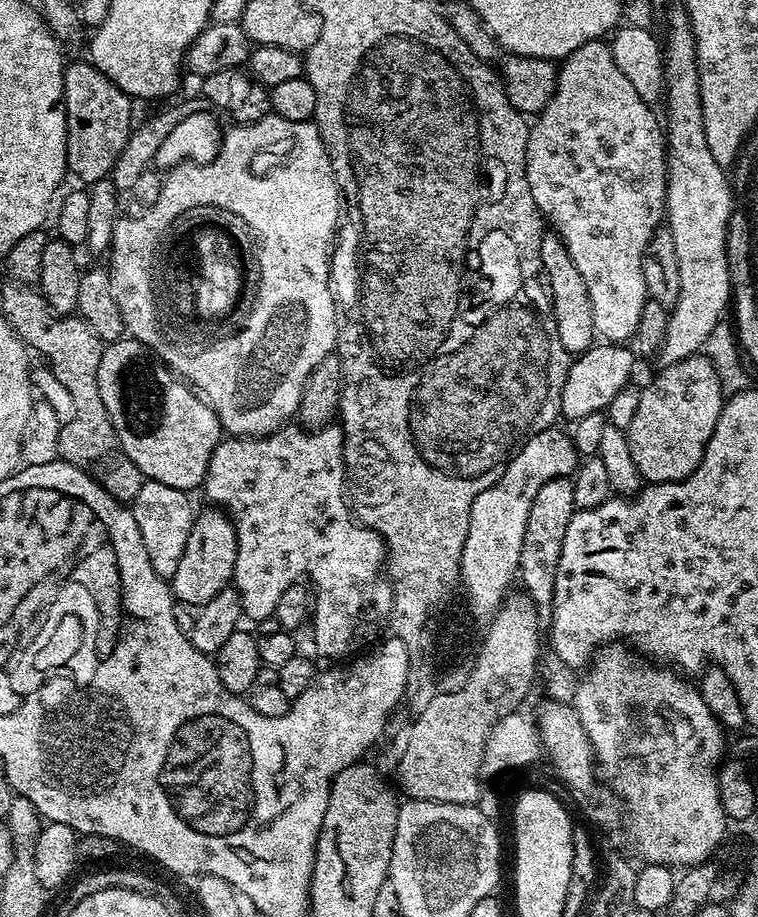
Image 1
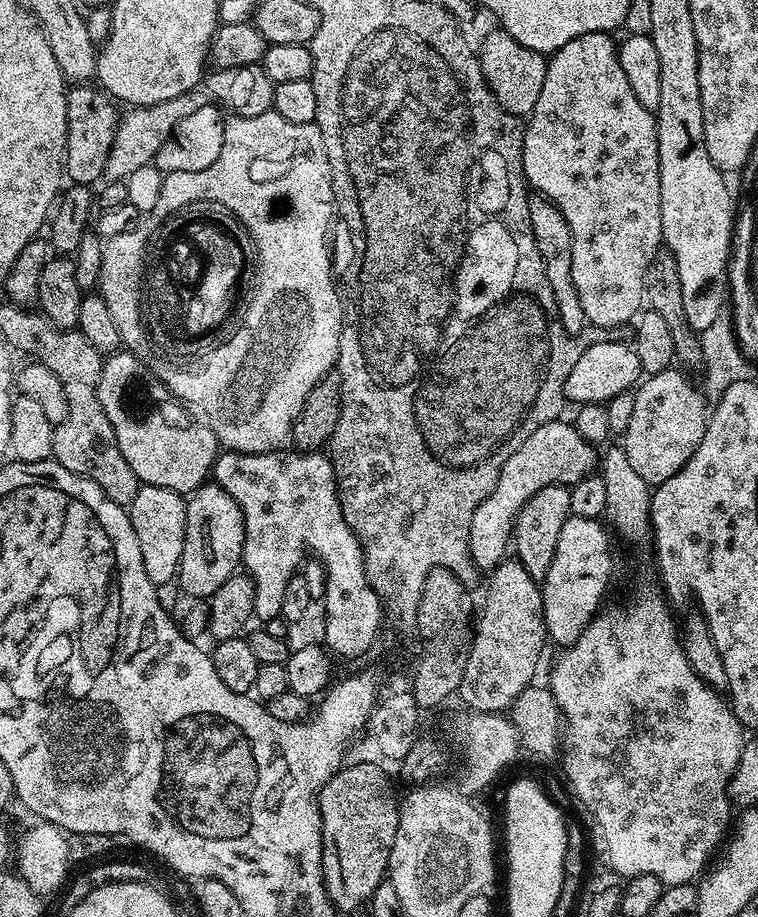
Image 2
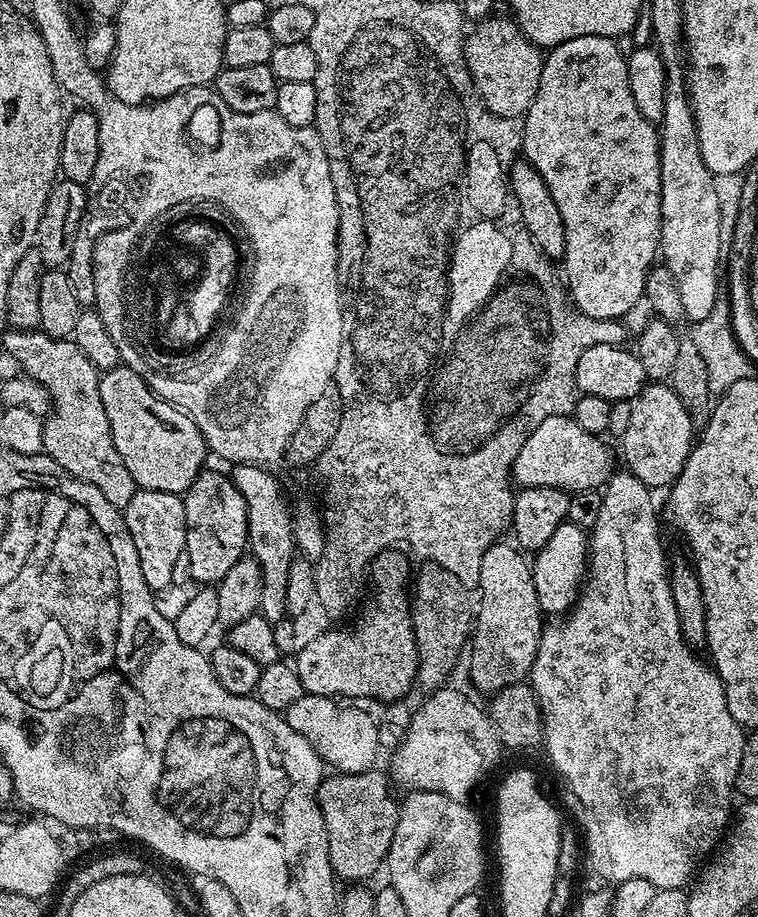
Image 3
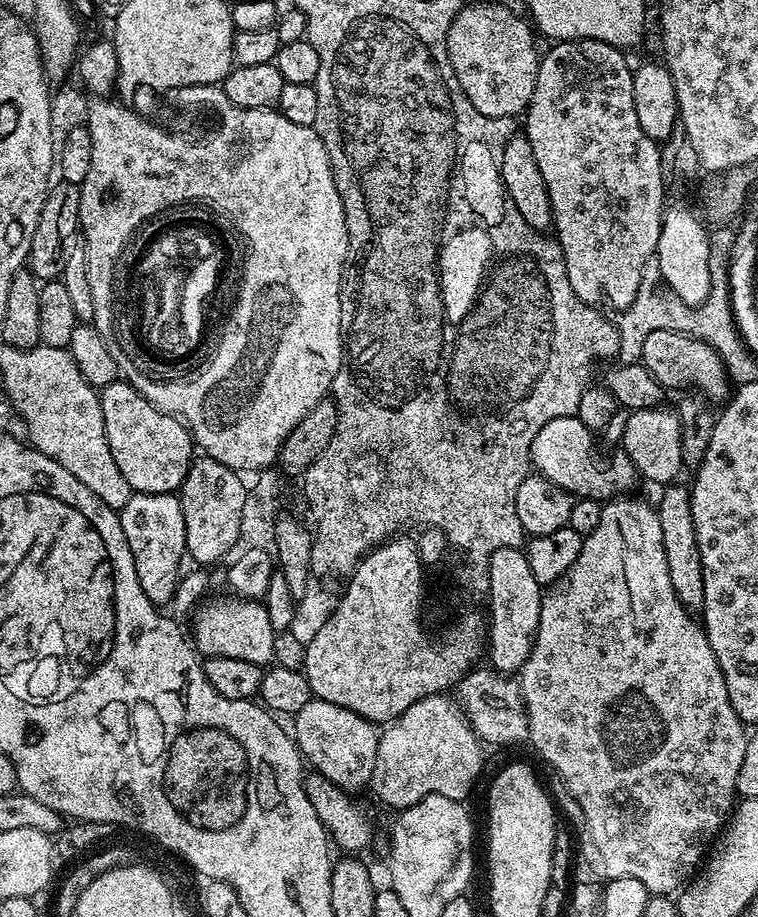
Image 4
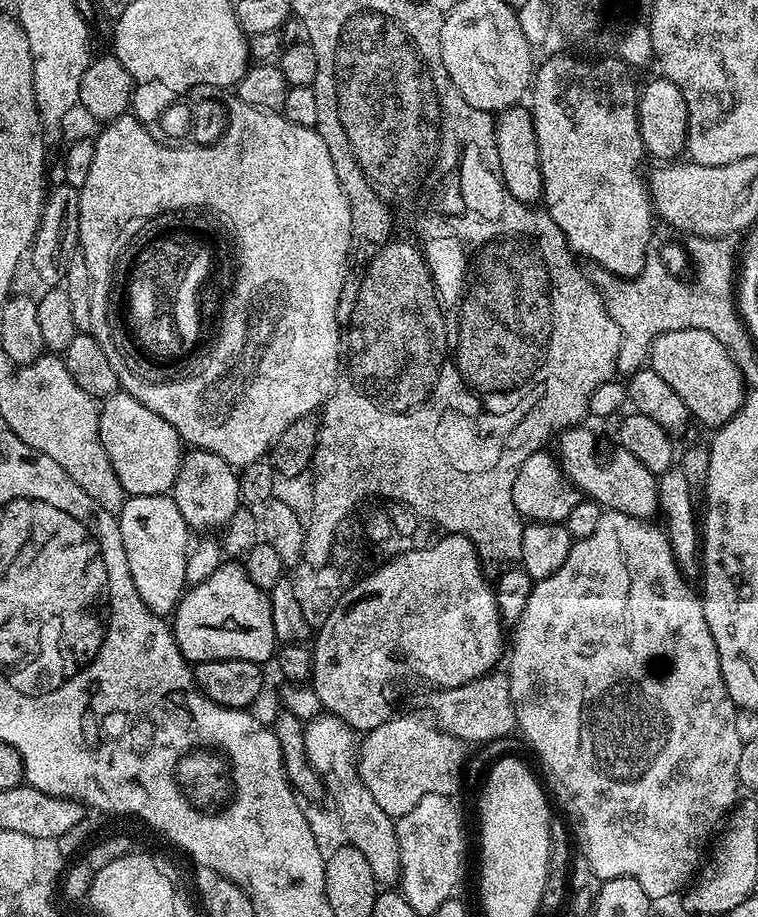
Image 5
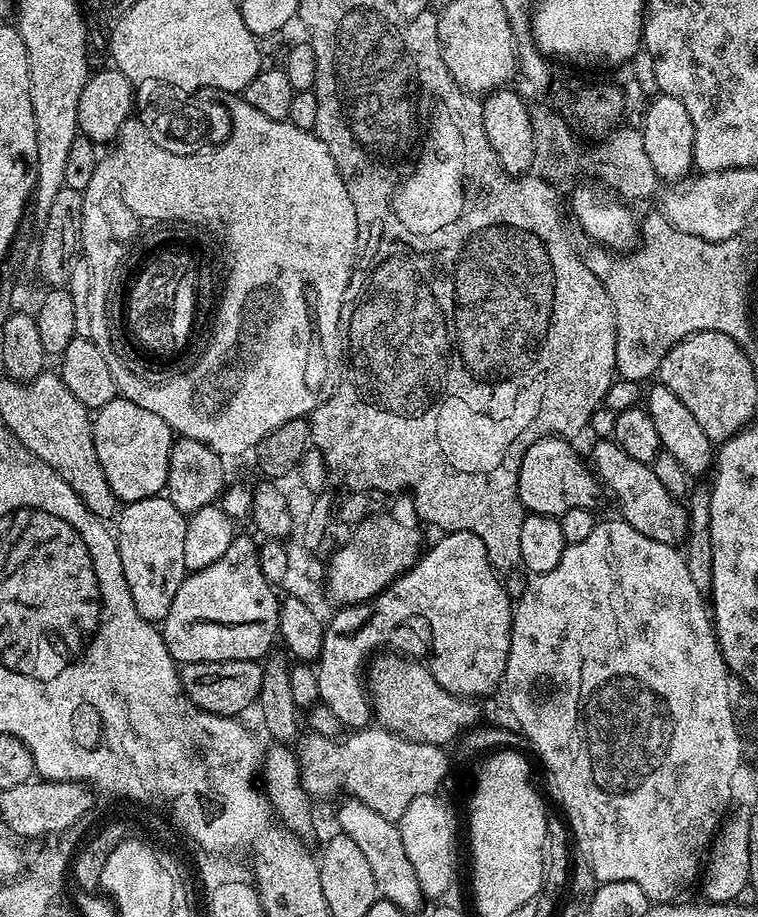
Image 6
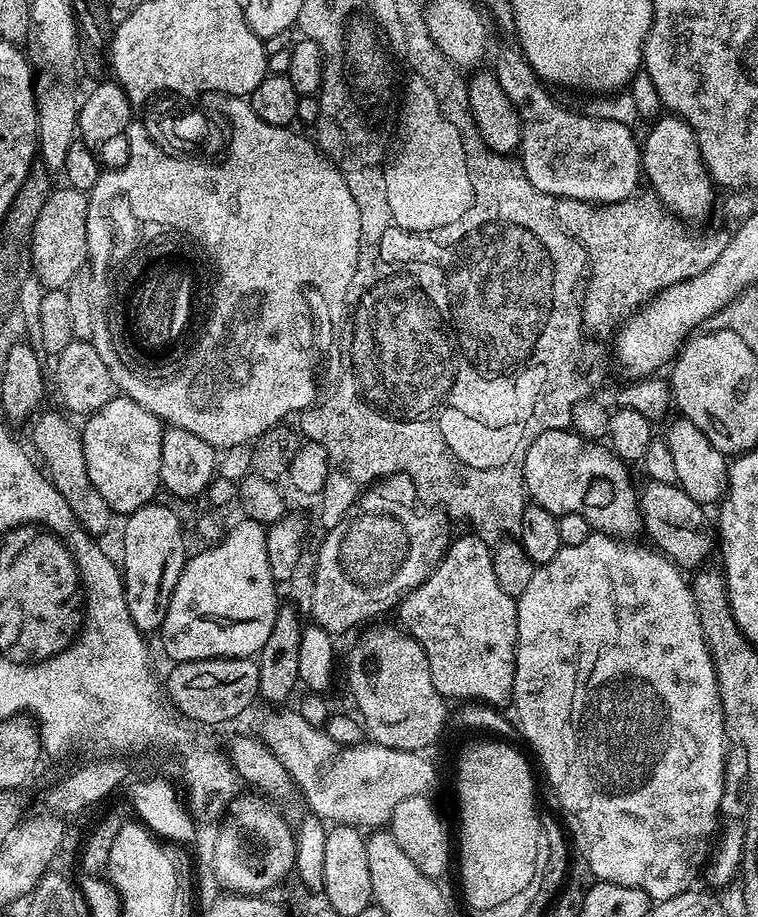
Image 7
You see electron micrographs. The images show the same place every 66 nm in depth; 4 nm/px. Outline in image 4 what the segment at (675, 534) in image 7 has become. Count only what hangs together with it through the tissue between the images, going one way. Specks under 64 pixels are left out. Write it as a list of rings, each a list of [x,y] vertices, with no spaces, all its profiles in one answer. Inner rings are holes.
[[[577,416],[554,418],[554,422],[546,422],[546,426],[542,426],[542,430],[538,430],[538,434],[534,438],[530,457],[531,467],[539,475],[544,476],[550,482],[554,482],[564,492],[572,493],[573,497],[576,498],[607,502],[621,494],[631,493],[636,480],[638,481],[638,473],[634,462],[630,462],[630,458],[623,450],[608,453],[599,452],[596,449],[596,440],[597,437]]]

